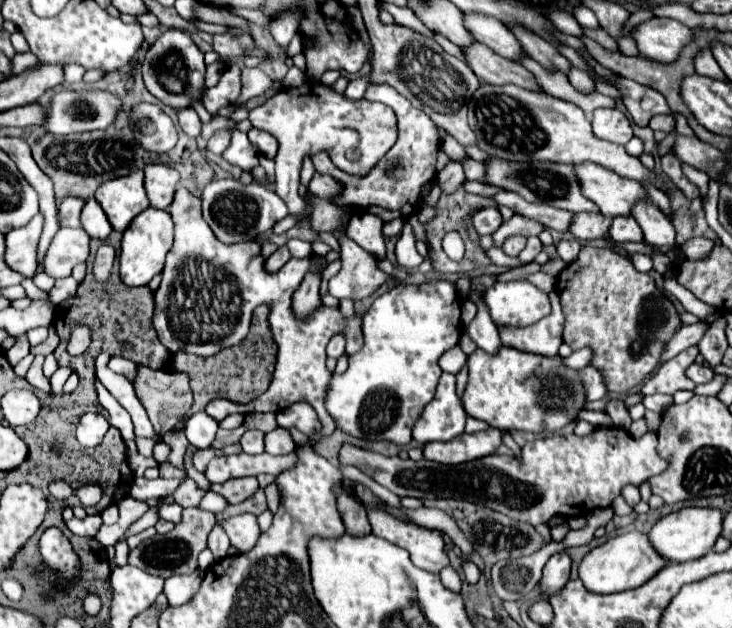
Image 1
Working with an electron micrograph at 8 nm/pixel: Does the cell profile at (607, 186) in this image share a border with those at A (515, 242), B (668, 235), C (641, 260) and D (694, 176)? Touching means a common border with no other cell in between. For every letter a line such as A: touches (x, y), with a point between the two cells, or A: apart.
A: apart
B: touches (637, 204)
C: apart
D: apart

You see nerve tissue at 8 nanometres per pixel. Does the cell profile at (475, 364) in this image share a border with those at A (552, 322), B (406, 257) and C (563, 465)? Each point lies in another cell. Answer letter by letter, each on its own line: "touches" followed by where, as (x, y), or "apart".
A: touches (529, 351)
B: apart
C: touches (497, 428)

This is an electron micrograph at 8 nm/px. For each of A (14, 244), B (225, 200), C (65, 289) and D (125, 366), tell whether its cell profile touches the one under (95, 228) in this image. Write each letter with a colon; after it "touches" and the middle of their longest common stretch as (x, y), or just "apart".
A: apart
B: apart
C: apart
D: apart

